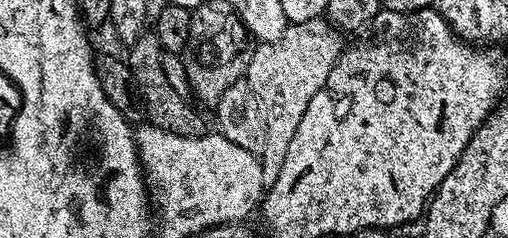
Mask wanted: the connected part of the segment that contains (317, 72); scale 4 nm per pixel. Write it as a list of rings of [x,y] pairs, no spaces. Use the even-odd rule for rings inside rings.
[[[323,17],[311,18],[289,24],[277,42],[261,42],[249,53],[246,80],[266,112],[266,148],[262,162],[267,169],[269,166],[269,171],[279,170],[282,160],[286,160],[290,140],[294,140],[294,131],[298,120],[302,120],[302,112],[306,112],[306,104],[310,104],[314,92],[326,84],[326,76],[330,76],[340,58],[340,36],[341,31]]]

